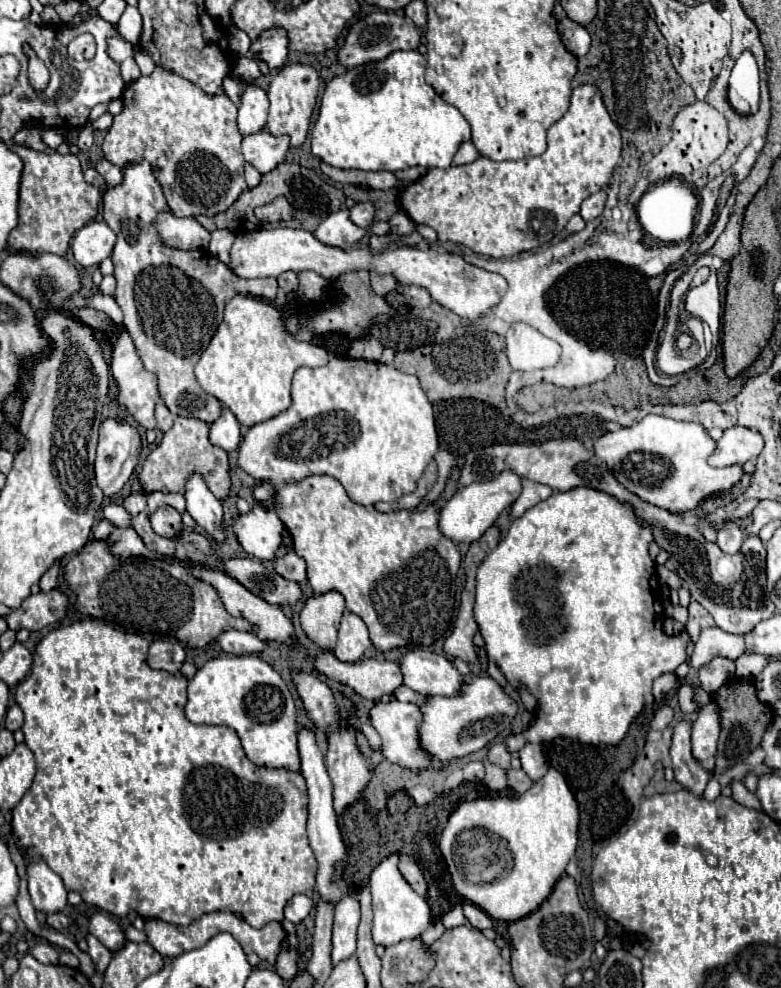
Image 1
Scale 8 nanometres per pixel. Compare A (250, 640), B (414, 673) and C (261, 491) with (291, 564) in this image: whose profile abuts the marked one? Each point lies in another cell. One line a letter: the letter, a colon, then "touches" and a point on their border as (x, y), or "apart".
A: apart
B: apart
C: apart

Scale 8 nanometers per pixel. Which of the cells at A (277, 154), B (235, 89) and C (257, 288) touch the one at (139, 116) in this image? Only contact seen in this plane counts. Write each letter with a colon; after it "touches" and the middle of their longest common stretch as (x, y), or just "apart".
A: touches (241, 150)
B: touches (231, 99)
C: touches (155, 179)

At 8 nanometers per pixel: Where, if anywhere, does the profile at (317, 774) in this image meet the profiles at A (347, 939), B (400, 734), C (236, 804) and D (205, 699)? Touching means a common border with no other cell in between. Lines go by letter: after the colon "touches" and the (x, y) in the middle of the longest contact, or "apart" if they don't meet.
A: touches (342, 899)
B: apart
C: touches (306, 829)
D: touches (298, 751)

